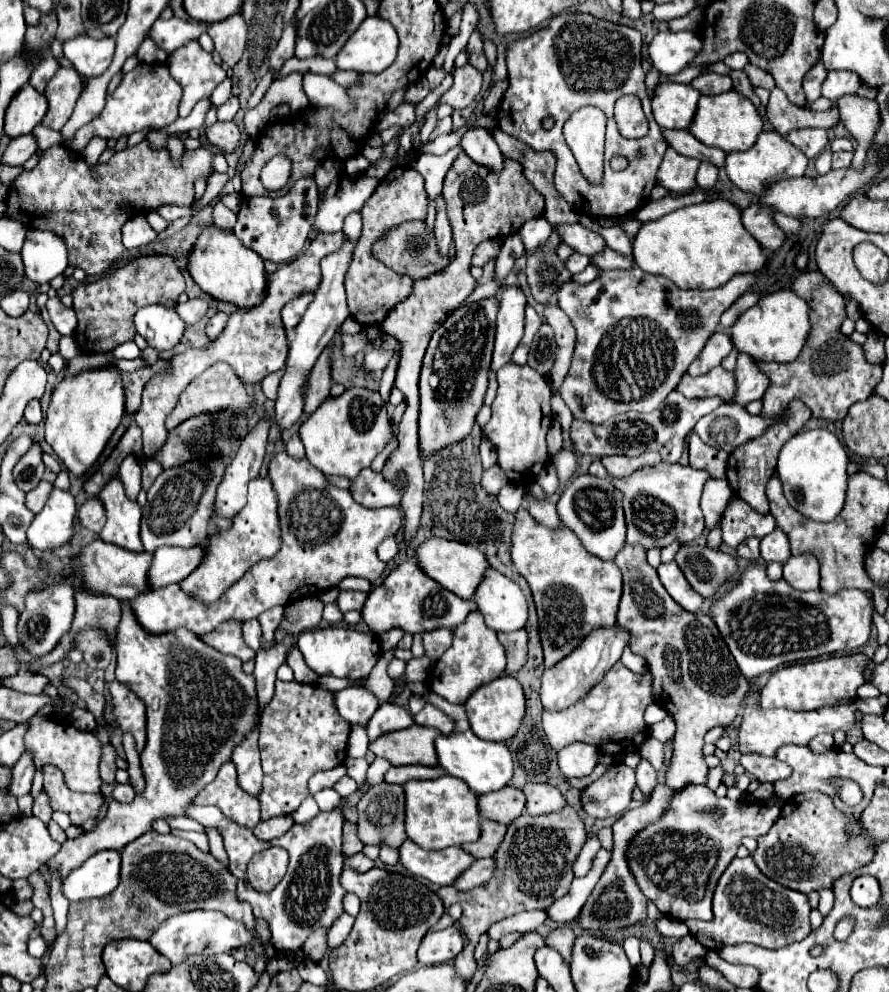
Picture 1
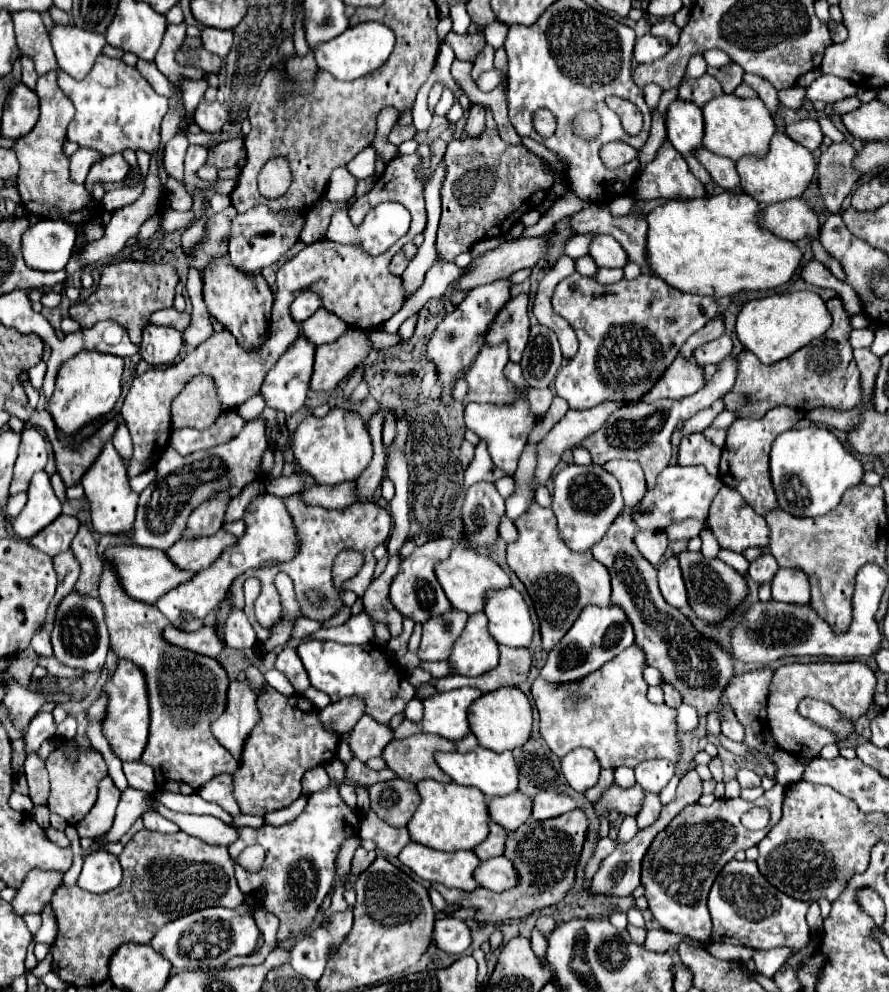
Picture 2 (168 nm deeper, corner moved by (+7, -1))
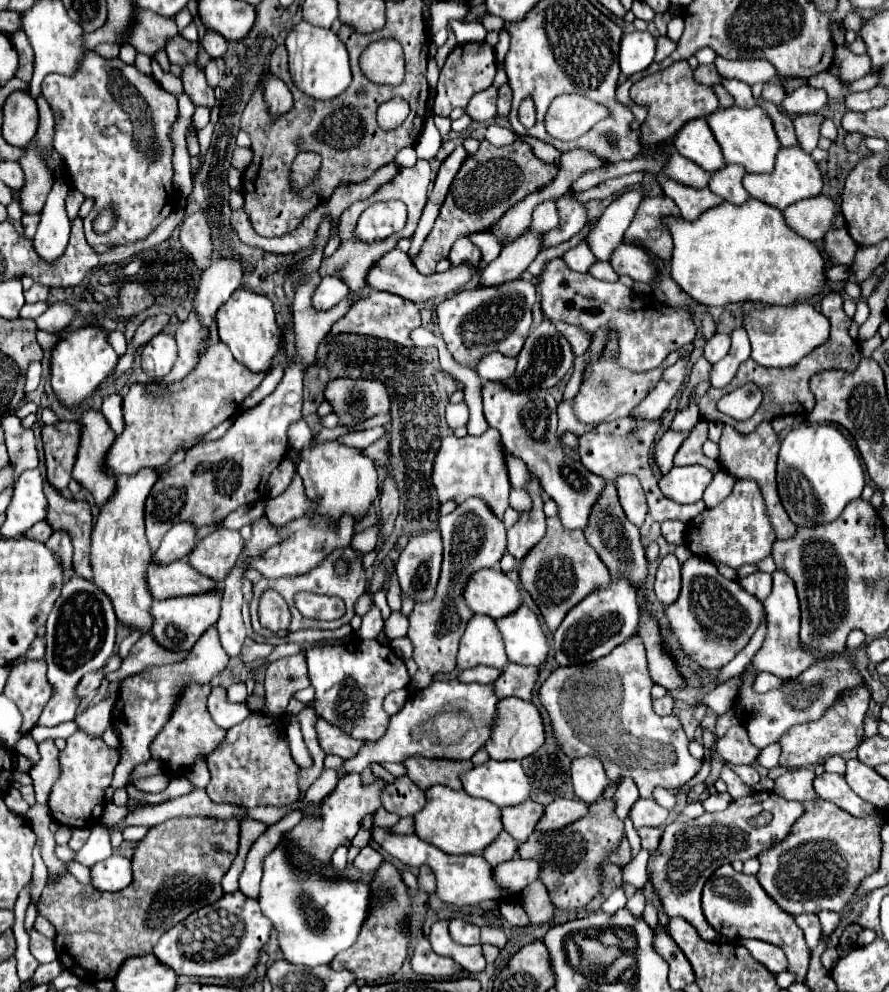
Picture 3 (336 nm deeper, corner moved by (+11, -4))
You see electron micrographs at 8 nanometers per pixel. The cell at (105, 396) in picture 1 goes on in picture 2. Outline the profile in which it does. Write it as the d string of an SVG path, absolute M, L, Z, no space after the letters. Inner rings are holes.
M80 351L74 357L70 357L68 361L64 361L58 367L56 389L54 389L54 395L48 405L48 409L56 421L56 427L62 433L76 433L92 419L112 411L114 403L120 397L122 369L124 369L122 357L116 357L110 353L100 353L100 351Z

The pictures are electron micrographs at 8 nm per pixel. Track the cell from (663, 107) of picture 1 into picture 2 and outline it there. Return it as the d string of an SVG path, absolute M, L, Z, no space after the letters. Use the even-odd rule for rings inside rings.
M674 101L668 109L666 131L676 151L680 151L684 157L694 153L696 149L702 147L702 137L704 137L702 109L694 103Z

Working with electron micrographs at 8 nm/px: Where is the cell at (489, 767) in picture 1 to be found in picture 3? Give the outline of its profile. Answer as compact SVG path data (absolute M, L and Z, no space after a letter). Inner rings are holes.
M488 760L460 774L462 788L470 796L490 800L492 804L516 806L528 798L528 778L518 760Z

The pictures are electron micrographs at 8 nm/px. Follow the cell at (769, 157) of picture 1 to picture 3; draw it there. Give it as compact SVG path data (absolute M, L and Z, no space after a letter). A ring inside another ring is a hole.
M788 146L788 148L780 148L778 150L778 156L776 156L776 168L772 174L746 174L742 178L742 184L746 188L746 192L764 202L764 204L770 204L778 210L784 210L786 206L798 202L798 200L804 200L804 198L810 198L810 196L816 196L820 194L822 190L822 174L816 166L816 162L812 160L810 154L806 154L800 146Z

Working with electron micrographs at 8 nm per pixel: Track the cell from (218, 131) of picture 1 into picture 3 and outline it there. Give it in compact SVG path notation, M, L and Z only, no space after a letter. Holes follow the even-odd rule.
M186 66L182 82L184 82L184 92L190 96L194 106L204 106L204 108L212 110L218 104L218 100L214 96L214 90L208 86L208 82L204 78L202 68Z

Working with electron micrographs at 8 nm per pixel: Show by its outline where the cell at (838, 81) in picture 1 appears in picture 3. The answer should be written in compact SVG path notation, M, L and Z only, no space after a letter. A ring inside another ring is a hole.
M806 84L784 98L782 110L790 114L812 114L822 110L826 102L828 102L828 94L824 88L812 88Z

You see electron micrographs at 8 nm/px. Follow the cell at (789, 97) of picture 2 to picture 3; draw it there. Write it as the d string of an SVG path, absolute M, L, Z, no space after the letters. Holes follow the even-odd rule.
M766 84L766 86L764 86L764 90L762 90L762 96L764 96L766 100L774 102L776 106L780 106L780 104L782 104L782 100L784 100L784 96L786 96L786 92L784 92L784 88L782 88L782 86Z

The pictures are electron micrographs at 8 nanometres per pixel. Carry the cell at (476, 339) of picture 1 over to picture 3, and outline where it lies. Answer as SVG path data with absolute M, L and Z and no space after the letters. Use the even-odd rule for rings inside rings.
M526 232L514 242L506 244L496 260L492 260L480 274L480 286L500 286L502 282L510 282L520 278L520 274L528 268L528 264L540 252L540 234Z

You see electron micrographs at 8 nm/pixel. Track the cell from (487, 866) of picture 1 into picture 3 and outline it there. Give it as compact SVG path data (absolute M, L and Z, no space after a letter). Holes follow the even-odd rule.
M512 858L494 866L494 882L498 882L504 896L520 894L530 882L538 878L538 862Z

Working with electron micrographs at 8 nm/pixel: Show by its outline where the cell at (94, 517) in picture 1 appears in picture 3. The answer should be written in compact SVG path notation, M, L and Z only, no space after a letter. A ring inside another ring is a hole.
M44 520L44 522L38 522L36 526L32 526L28 532L26 532L26 538L32 538L32 540L38 540L38 542L48 542L48 538L52 536L52 528L50 524Z

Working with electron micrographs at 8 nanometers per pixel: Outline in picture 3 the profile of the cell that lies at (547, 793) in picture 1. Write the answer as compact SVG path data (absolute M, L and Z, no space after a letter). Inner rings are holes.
M556 798L544 808L542 818L536 824L538 832L546 830L558 830L566 824L572 824L574 820L582 818L588 812L588 804L580 800L566 800L566 798Z

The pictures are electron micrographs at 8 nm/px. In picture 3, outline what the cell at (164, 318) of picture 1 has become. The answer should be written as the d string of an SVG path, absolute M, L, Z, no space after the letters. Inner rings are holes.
M156 334L148 344L142 346L142 354L140 354L140 362L142 362L142 370L150 376L150 378L164 378L174 362L176 362L176 340L170 334Z

